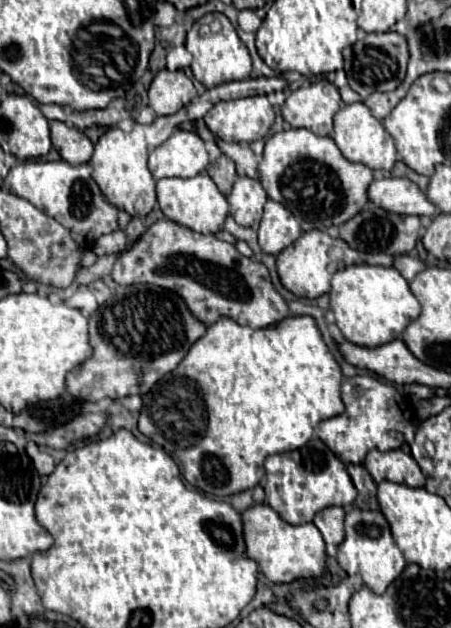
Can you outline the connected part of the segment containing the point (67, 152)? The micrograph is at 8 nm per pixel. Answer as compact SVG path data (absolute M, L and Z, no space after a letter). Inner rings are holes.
M52 120L50 136L52 136L52 146L60 152L62 160L70 164L84 164L90 160L94 146L90 138L76 126L68 126L64 122Z

